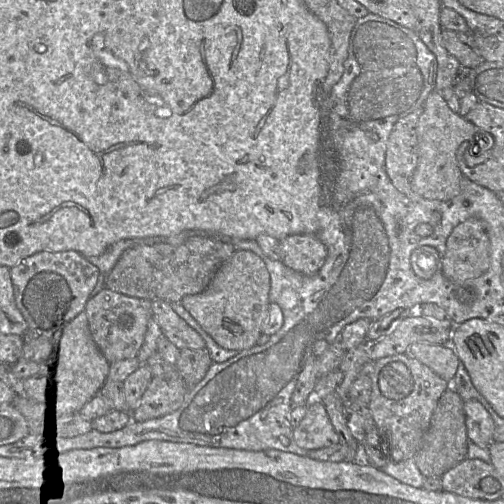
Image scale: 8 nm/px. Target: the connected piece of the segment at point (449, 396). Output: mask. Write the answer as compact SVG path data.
M449 387L437 402L430 425L413 460L425 477L440 477L467 458L468 443L464 400L456 391Z

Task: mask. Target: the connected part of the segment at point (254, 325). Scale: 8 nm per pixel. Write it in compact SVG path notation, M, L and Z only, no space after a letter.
M250 250L235 251L201 293L185 296L182 306L222 348L242 351L255 345L266 326L270 275L262 258Z

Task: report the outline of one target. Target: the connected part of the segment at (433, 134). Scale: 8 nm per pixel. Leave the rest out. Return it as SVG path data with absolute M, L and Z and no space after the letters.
M433 91L426 99L419 115L416 128L418 144L418 164L412 176L412 189L425 199L447 201L457 196L462 188L464 175L457 162L457 150L464 142L470 142L480 132L482 136L479 144L490 143L491 135L480 130L465 117L453 112L441 94Z

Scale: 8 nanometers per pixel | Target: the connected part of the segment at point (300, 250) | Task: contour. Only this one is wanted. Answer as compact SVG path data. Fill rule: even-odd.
M294 234L280 241L282 263L306 276L316 274L326 261L327 248L314 234Z

